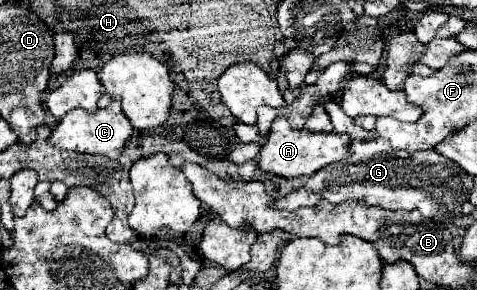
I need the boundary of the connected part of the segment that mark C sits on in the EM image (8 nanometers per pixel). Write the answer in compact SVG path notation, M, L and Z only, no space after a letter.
M113 98L107 108L99 108L97 112L87 112L83 108L67 112L57 126L51 130L49 144L61 150L73 150L73 152L87 152L87 154L105 154L111 160L119 158L121 148L131 138L133 126L127 122L127 116L121 110L119 98Z

